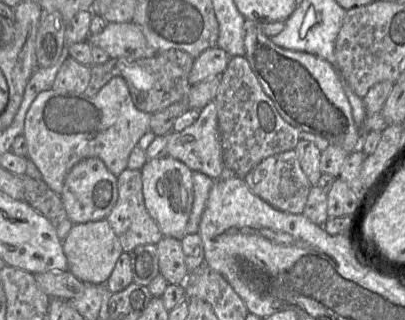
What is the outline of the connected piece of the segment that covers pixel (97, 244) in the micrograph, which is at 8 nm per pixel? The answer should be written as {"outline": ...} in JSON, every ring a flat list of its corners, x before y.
{"outline":[[107,219,73,224,63,241,68,270,84,283,105,285,123,249]]}

